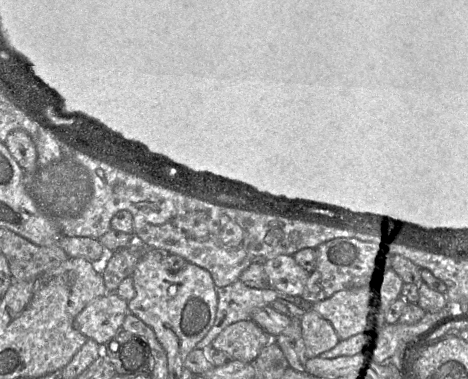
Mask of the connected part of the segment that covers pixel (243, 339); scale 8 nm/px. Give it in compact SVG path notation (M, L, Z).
M241 320L226 327L212 342L229 360L253 363L273 338L253 320Z

